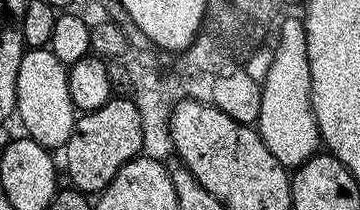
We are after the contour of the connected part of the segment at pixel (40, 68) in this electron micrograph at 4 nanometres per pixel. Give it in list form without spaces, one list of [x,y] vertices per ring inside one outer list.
[[[29,48],[22,53],[17,73],[16,117],[25,125],[24,133],[46,148],[64,148],[73,131],[75,111],[69,91],[67,66],[49,48]]]

